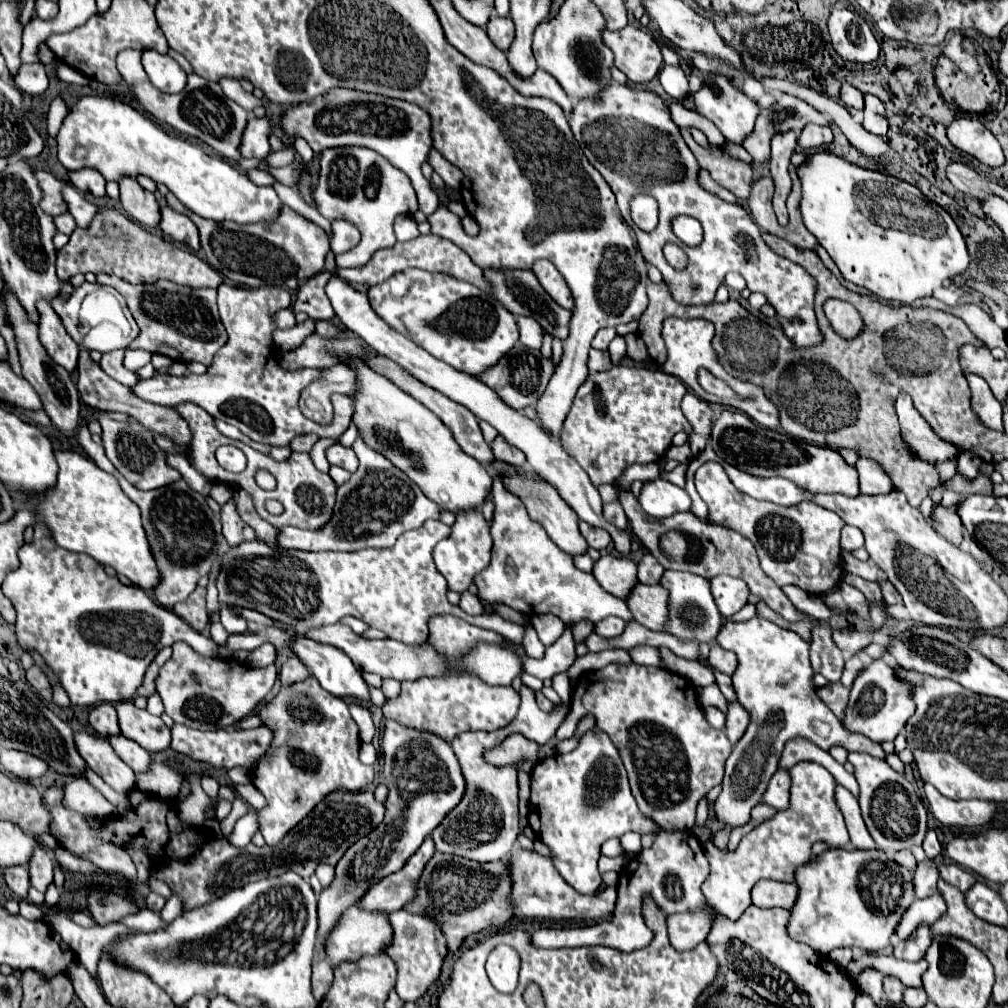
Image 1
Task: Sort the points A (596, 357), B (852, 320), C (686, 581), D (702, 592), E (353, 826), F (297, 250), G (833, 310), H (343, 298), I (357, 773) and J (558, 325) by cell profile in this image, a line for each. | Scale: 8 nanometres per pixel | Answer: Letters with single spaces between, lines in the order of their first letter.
A
B G
C D
E
F
H
I
J

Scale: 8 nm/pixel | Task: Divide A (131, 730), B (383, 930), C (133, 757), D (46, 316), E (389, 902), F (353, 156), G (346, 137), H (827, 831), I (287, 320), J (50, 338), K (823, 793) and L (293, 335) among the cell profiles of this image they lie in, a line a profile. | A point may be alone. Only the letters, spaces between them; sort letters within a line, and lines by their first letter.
A
B
C
D J
E
F
G
H K
I
L

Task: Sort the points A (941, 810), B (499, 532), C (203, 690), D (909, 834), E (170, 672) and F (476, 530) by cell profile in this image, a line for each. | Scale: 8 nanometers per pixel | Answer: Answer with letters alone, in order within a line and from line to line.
A
B
C E
D
F

